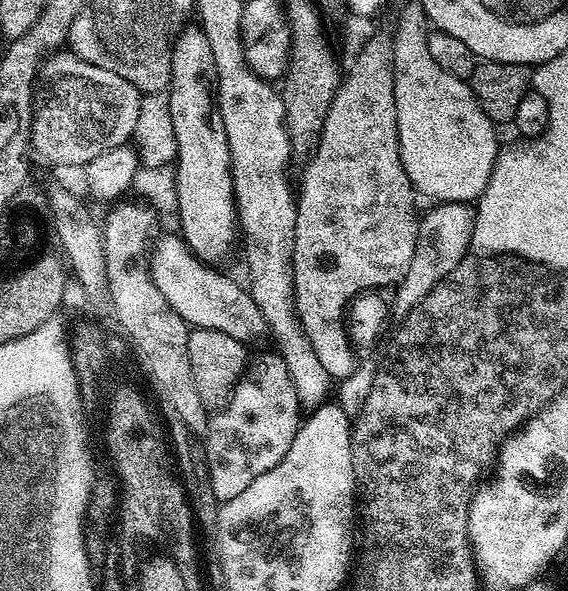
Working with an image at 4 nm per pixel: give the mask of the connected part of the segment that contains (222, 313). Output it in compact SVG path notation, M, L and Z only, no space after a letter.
M173 234L163 235L158 242L156 239L149 255L149 270L153 273L155 288L163 292L163 300L167 300L190 327L198 330L227 332L227 336L235 336L235 340L246 344L252 344L261 333L264 335L267 327L263 312L259 312L248 289L235 279L212 270L208 261L193 254L184 238Z

